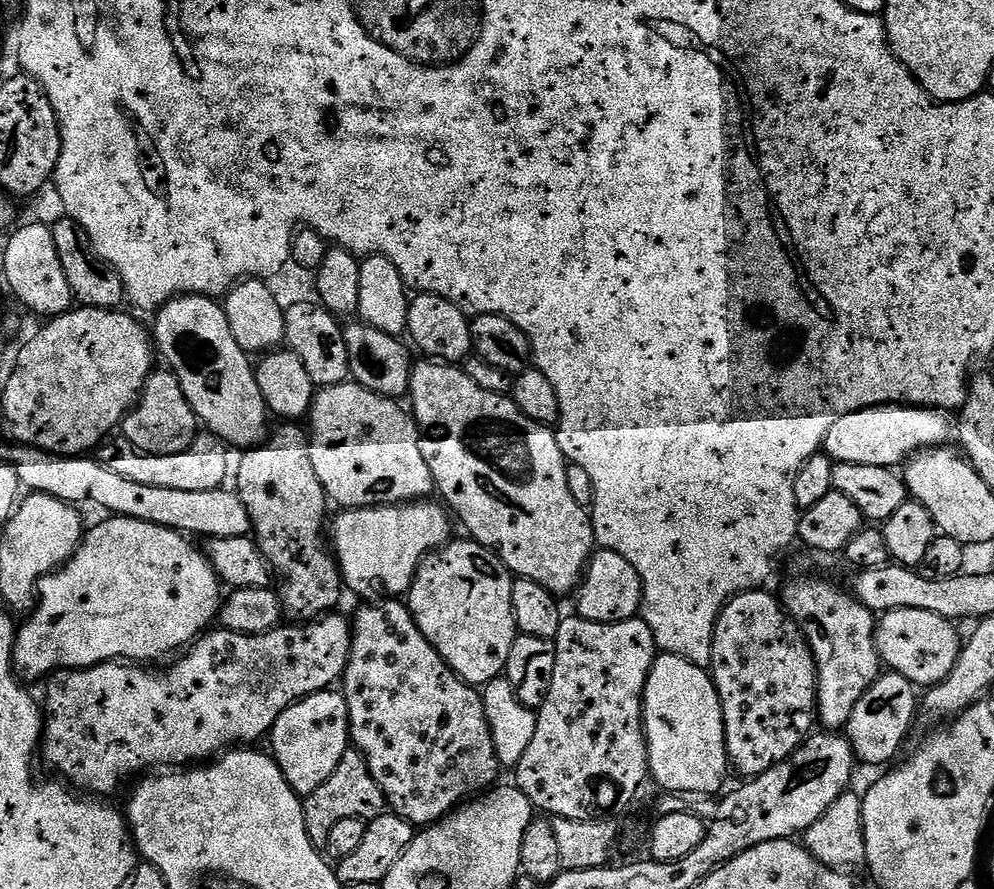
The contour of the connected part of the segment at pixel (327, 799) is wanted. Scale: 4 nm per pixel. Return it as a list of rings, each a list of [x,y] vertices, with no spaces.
[[[355,750],[342,754],[342,762],[338,762],[338,770],[314,790],[314,794],[303,797],[304,817],[306,818],[306,834],[315,848],[321,850],[326,846],[326,838],[330,838],[333,826],[342,822],[342,818],[359,818],[362,821],[373,820],[384,815],[386,801],[378,782],[370,774],[364,761],[364,755]]]

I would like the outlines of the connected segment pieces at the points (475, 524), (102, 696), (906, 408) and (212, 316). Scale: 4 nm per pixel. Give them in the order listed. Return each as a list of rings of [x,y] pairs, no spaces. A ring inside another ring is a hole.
[[[424,362],[428,364],[416,364],[412,369],[412,377],[408,386],[408,396],[412,400],[411,415],[414,417],[416,426],[420,430],[420,445],[422,446],[422,458],[426,458],[426,466],[430,466],[432,483],[435,491],[440,492],[439,499],[450,509],[451,515],[464,523],[464,528],[469,537],[476,543],[488,548],[498,559],[506,565],[513,577],[521,580],[533,580],[538,582],[538,586],[546,586],[553,596],[564,598],[564,595],[575,593],[582,577],[584,569],[588,567],[588,561],[594,555],[597,547],[596,535],[592,529],[592,518],[589,509],[578,506],[574,498],[570,495],[570,486],[566,482],[568,473],[568,461],[564,459],[562,450],[556,441],[556,433],[547,424],[534,422],[526,414],[520,412],[520,407],[512,401],[511,395],[500,395],[490,393],[478,386],[473,378],[467,376],[463,367],[453,366],[443,362]]]
[[[325,614],[319,620],[300,622],[295,626],[288,626],[292,628],[277,626],[270,629],[269,632],[254,634],[253,636],[223,630],[208,630],[187,651],[177,655],[171,663],[164,666],[169,666],[169,668],[164,668],[161,672],[155,672],[152,669],[155,667],[137,666],[132,662],[109,662],[107,664],[95,664],[92,668],[57,671],[47,681],[47,684],[49,683],[48,697],[42,700],[42,715],[45,719],[42,733],[42,760],[45,760],[54,771],[61,772],[61,774],[56,774],[63,777],[73,789],[84,794],[91,794],[96,798],[109,798],[108,796],[114,795],[131,776],[137,775],[136,777],[139,777],[141,774],[147,773],[149,770],[159,769],[161,766],[196,766],[201,762],[208,762],[219,757],[225,750],[231,750],[237,746],[255,745],[257,743],[255,740],[260,740],[263,736],[265,739],[271,733],[274,722],[278,722],[280,715],[291,704],[297,704],[299,700],[305,700],[316,692],[331,689],[335,685],[332,683],[335,680],[337,683],[343,677],[348,659],[352,653],[352,633],[349,617],[336,615]]]
[[[883,404],[877,408],[863,408],[854,414],[846,414],[846,418],[838,418],[834,426],[830,426],[830,434],[824,439],[823,452],[835,463],[854,462],[858,466],[882,466],[899,469],[917,452],[930,448],[938,448],[949,443],[947,415],[927,408],[913,408],[906,404]]]
[[[195,294],[174,296],[167,304],[163,304],[158,309],[155,316],[155,347],[158,349],[159,355],[160,352],[164,355],[164,360],[168,363],[165,365],[178,378],[178,382],[182,386],[182,394],[186,394],[186,402],[190,402],[197,421],[203,427],[205,424],[208,427],[205,429],[211,435],[223,440],[233,449],[255,448],[265,439],[266,433],[269,431],[270,413],[262,398],[262,390],[258,390],[253,361],[248,361],[251,360],[249,353],[244,352],[242,346],[238,346],[238,342],[234,342],[234,334],[230,334],[230,326],[226,322],[223,303],[217,302],[210,296]]]

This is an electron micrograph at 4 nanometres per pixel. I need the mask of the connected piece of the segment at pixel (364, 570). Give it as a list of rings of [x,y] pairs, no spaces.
[[[432,502],[349,508],[331,521],[330,544],[347,591],[349,588],[354,595],[365,596],[363,599],[368,602],[384,597],[400,598],[407,593],[425,556],[444,547],[453,535],[449,513],[439,503],[428,503]]]

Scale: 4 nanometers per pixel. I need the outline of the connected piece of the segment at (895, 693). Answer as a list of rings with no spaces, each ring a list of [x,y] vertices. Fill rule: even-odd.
[[[891,670],[881,674],[874,682],[874,686],[870,686],[866,694],[862,694],[858,706],[854,706],[854,714],[848,719],[846,735],[856,752],[857,761],[861,765],[891,765],[897,759],[895,756],[899,754],[900,747],[912,728],[912,719],[915,718],[916,712],[918,716],[916,685]]]

